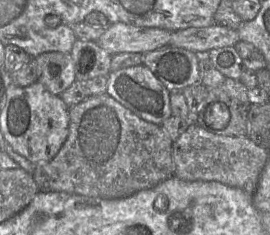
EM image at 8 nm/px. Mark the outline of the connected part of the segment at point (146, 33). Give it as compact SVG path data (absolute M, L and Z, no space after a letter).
M114 23L107 26L97 43L111 55L118 53L144 54L169 45L173 32L175 31Z

